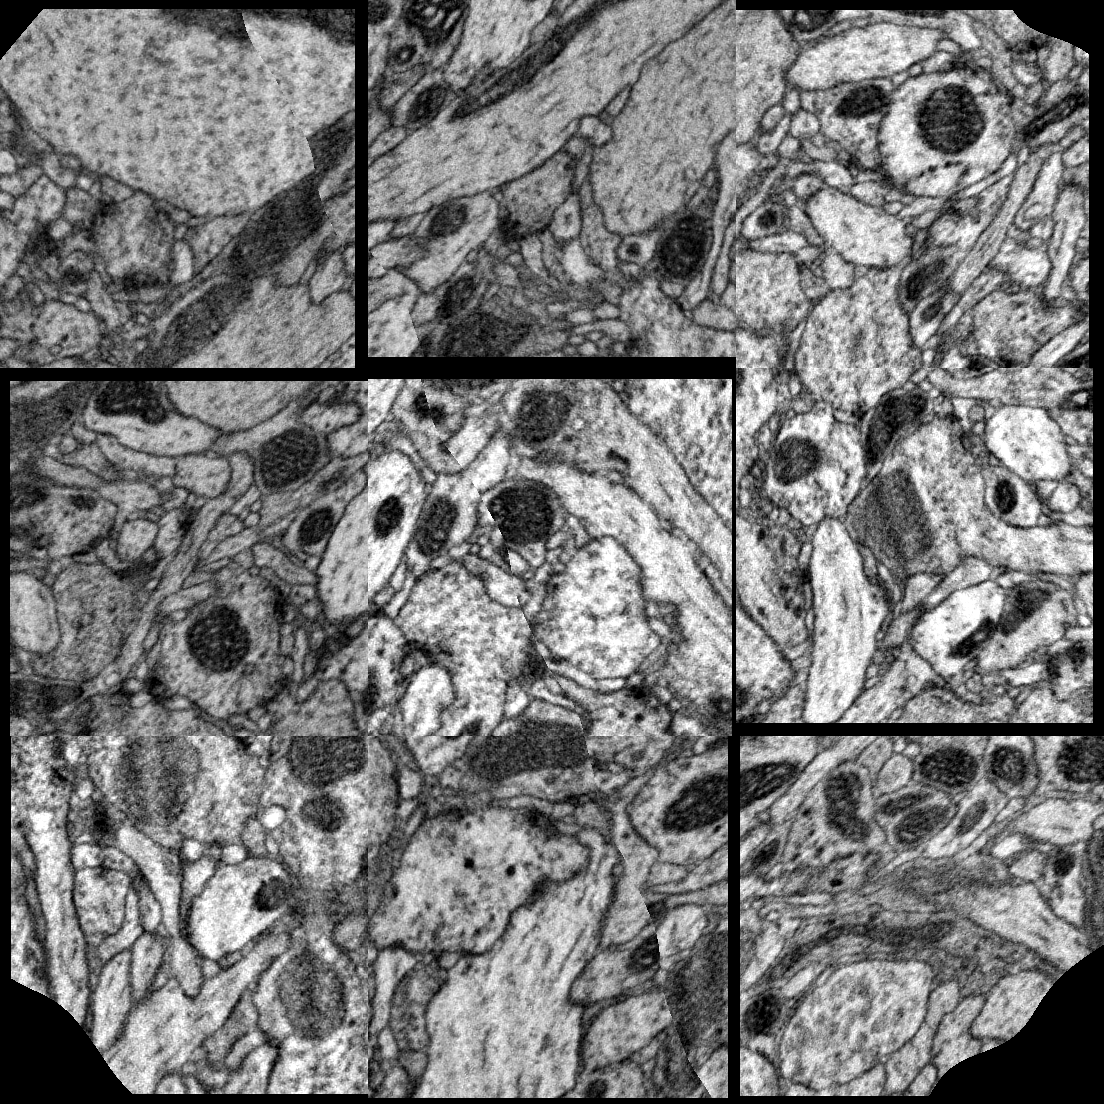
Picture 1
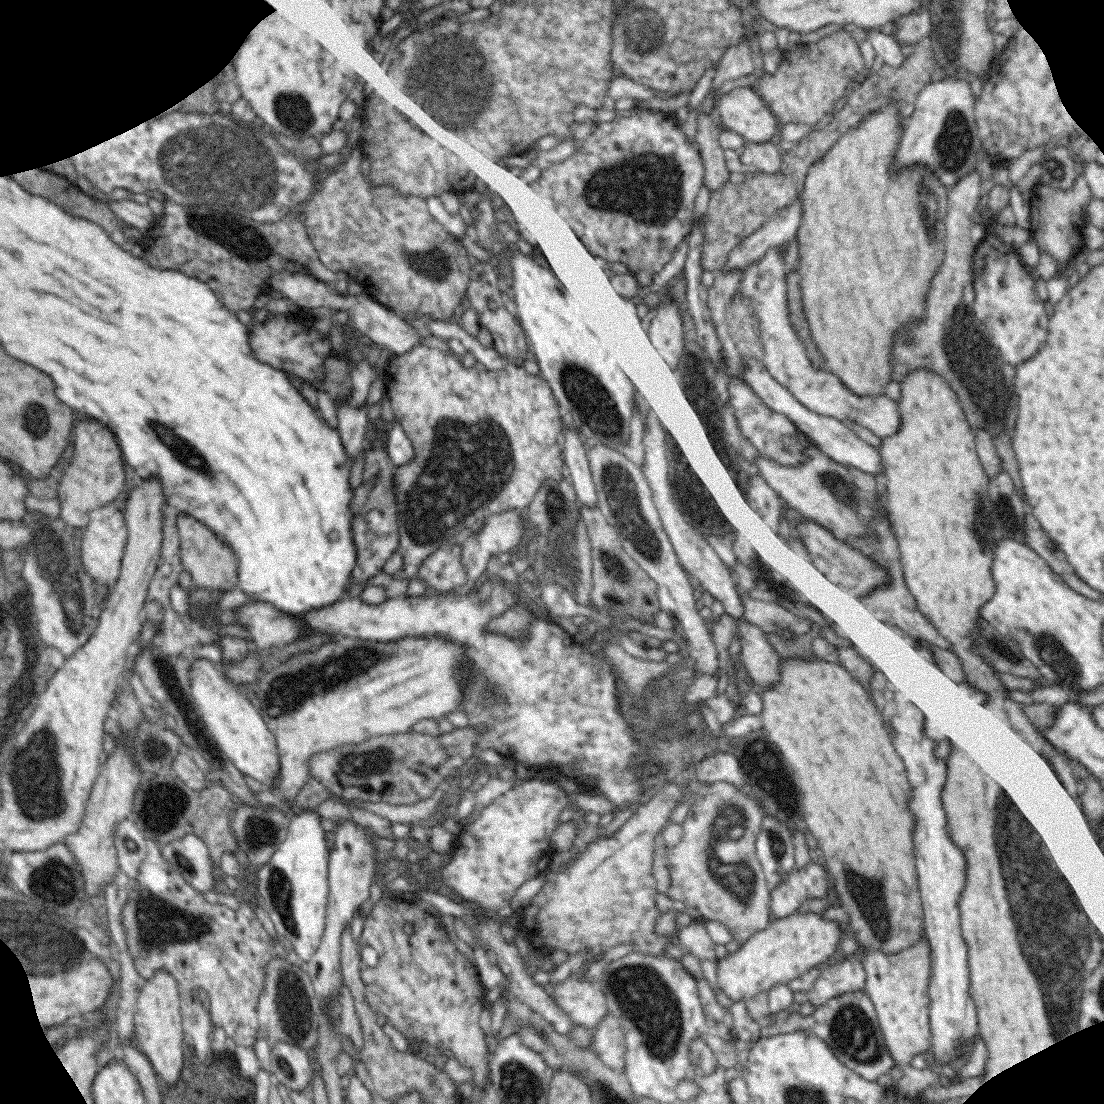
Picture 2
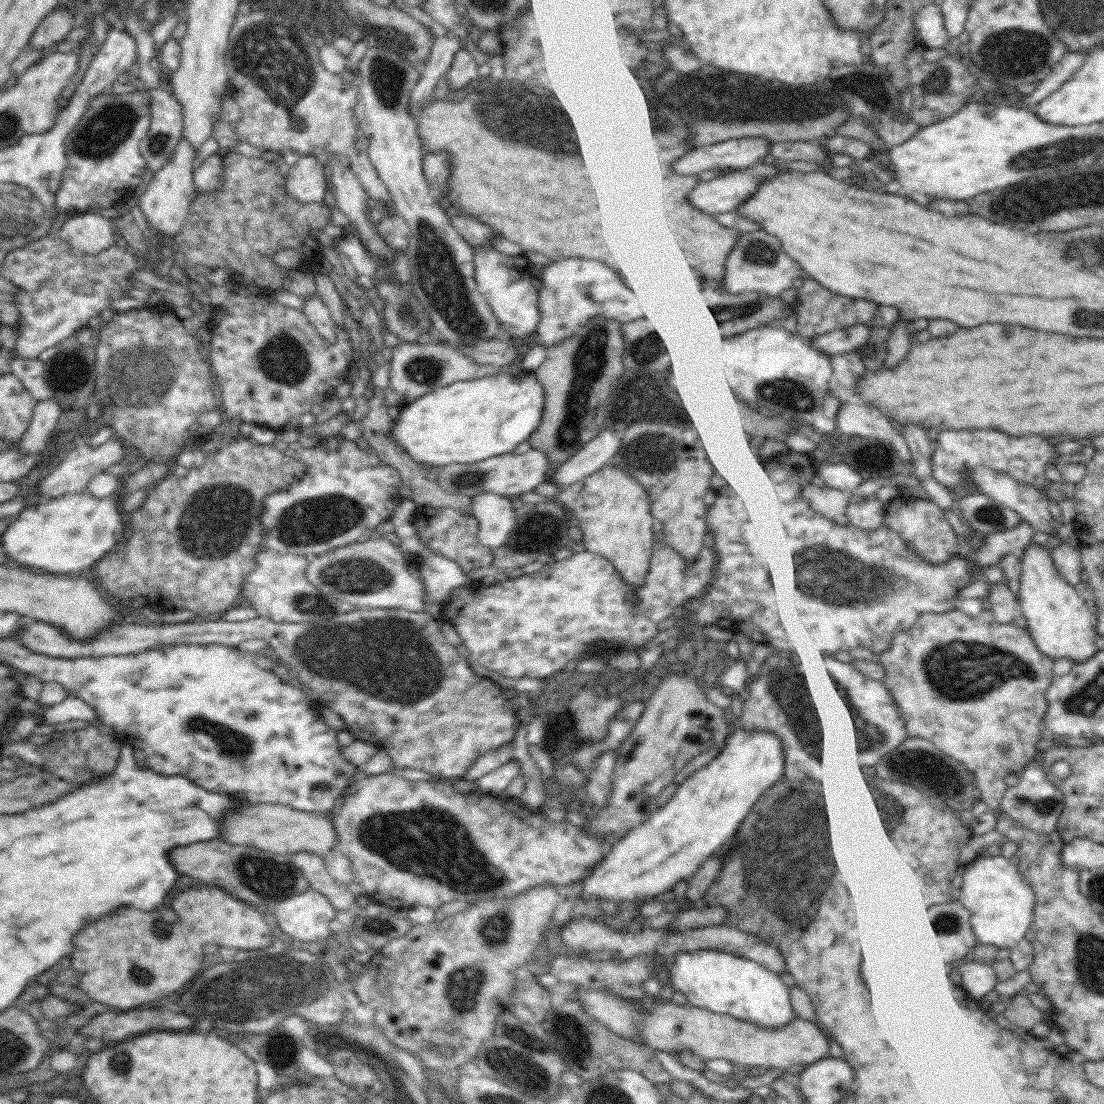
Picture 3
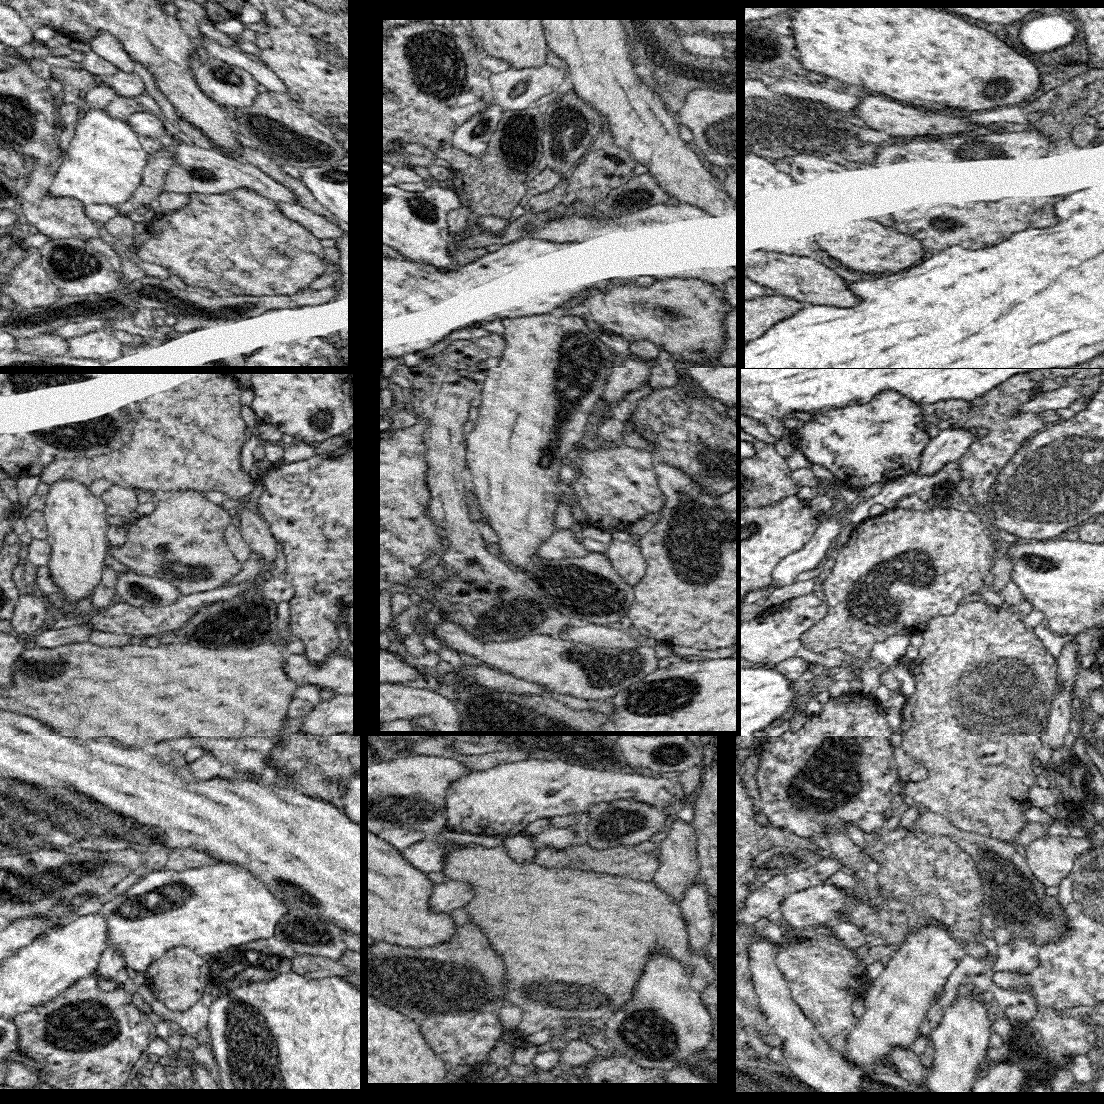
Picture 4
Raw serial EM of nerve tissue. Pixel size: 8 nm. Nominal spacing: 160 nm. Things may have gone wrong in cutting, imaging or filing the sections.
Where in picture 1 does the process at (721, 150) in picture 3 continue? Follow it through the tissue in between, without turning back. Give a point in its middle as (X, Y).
(327, 281)

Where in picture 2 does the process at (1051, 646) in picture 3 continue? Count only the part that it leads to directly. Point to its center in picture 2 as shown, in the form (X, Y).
(791, 947)

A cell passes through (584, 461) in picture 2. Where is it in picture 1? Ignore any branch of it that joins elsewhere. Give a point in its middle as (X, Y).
(487, 470)

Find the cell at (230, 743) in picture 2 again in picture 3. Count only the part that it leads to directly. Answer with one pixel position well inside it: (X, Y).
(709, 809)

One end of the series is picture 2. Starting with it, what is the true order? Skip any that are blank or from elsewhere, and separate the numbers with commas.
2, 4, 1, 3

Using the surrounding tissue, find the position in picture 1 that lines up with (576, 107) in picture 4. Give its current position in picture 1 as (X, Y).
(897, 837)

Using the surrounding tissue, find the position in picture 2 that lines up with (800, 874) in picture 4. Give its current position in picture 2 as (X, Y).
(734, 162)

